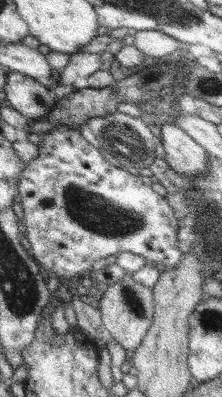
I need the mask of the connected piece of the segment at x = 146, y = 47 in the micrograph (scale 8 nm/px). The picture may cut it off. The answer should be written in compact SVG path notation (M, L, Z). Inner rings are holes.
M157 30L138 31L133 41L133 47L139 49L147 60L157 60L159 57L170 55L174 51L185 49L185 45L180 41Z

